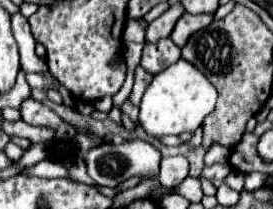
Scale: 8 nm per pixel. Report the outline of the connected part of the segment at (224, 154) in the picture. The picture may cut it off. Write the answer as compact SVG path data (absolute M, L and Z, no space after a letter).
M211 144L205 154L205 166L213 166L213 164L229 164L229 148L221 144Z

